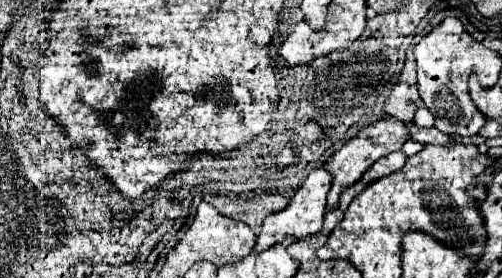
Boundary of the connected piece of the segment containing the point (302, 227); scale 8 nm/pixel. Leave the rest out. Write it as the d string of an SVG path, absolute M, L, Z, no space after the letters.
M320 167L320 169L312 169L312 173L308 175L308 179L304 181L302 189L296 191L296 195L290 199L288 207L280 213L272 213L270 217L264 219L262 225L262 233L256 239L254 251L260 253L264 249L270 249L270 245L276 245L280 241L284 241L286 237L296 237L296 239L306 239L314 233L320 233L322 229L322 221L324 221L324 207L326 207L326 193L330 191L330 175Z

